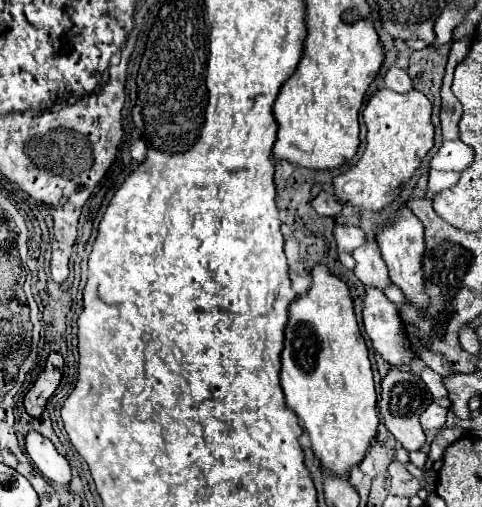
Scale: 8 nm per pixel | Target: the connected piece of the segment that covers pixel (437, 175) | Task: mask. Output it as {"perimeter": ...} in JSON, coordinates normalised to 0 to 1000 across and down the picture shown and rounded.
{"perimeter":[[[892,335],[888,347],[888,391],[900,391],[905,379],[938,371],[954,355],[950,339],[913,339],[913,335]]]}

